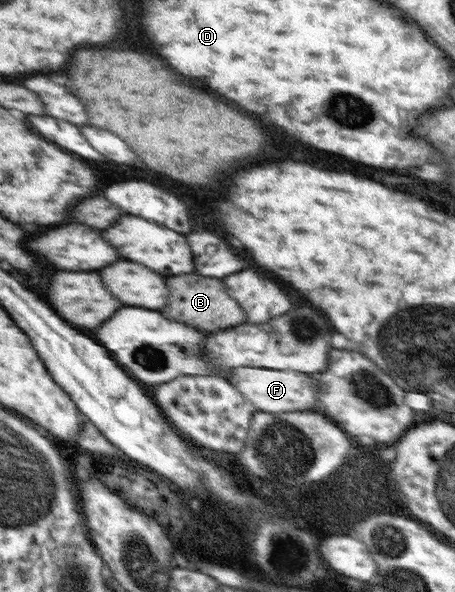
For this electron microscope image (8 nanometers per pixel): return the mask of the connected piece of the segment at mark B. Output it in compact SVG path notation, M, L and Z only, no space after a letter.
M182 274L182 276L172 276L172 286L176 286L176 298L172 298L172 306L164 308L164 310L168 310L168 314L172 314L172 318L184 318L184 320L178 321L204 328L202 331L206 331L206 333L214 333L222 328L236 326L242 322L246 323L246 311L238 306L239 302L226 294L226 288L220 278L208 278L208 276L200 276L200 274Z

